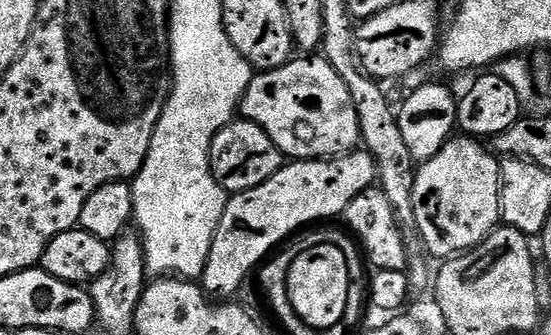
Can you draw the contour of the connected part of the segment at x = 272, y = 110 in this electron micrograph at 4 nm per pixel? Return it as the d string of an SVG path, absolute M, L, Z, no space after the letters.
M296 55L282 67L257 72L246 87L238 113L243 120L258 123L292 161L342 157L362 141L358 111L350 91L323 55Z

